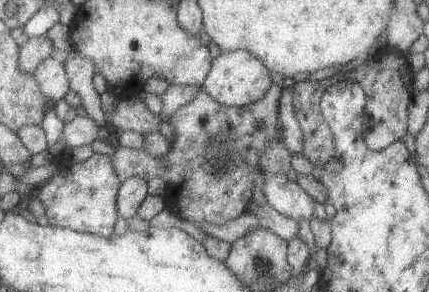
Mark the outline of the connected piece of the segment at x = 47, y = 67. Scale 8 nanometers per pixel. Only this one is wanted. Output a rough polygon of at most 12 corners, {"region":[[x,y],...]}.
{"region":[[63,56],[42,61],[35,77],[57,103],[72,90]]}

